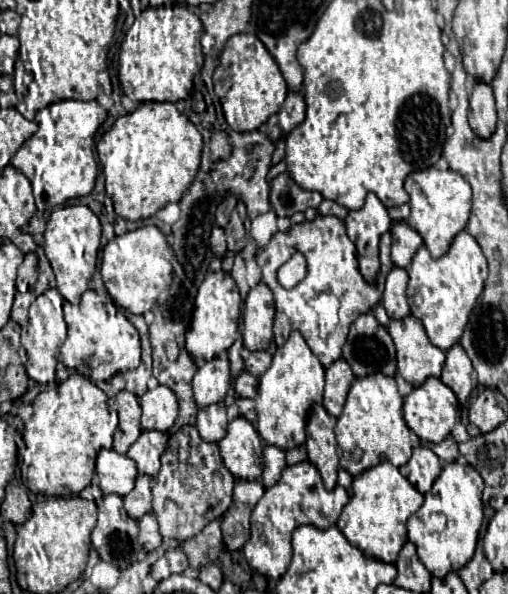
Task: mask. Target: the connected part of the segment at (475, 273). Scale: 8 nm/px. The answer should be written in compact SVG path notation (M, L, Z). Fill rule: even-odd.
M460 231L448 253L440 259L432 259L426 247L418 249L408 267L408 275L408 305L412 315L422 321L430 343L448 351L452 345L460 343L462 331L488 277L488 265L480 245L466 231Z

